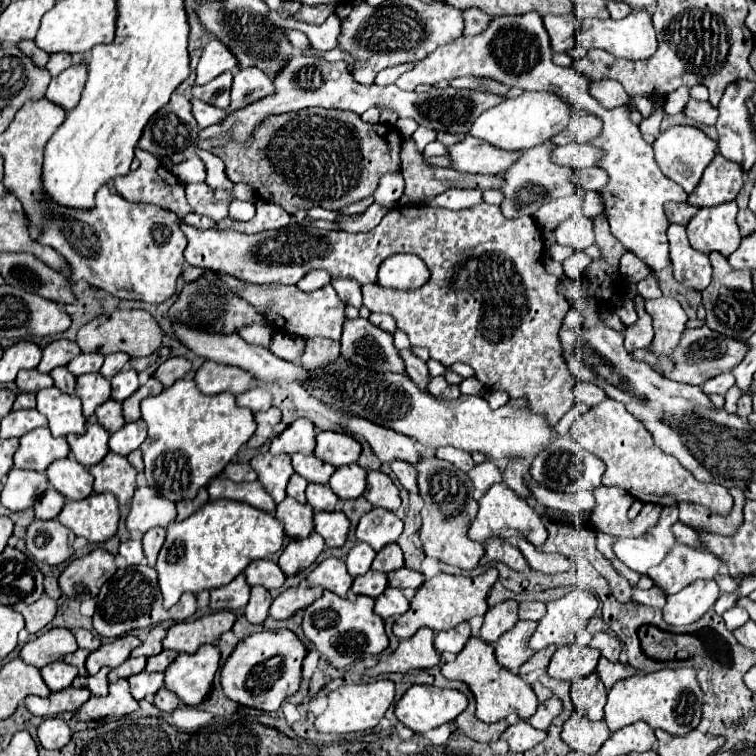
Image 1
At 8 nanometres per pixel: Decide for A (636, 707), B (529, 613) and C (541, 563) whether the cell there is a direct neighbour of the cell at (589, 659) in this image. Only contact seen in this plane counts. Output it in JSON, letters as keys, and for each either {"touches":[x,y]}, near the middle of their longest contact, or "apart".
{"A":"apart","B":"apart","C":"apart"}

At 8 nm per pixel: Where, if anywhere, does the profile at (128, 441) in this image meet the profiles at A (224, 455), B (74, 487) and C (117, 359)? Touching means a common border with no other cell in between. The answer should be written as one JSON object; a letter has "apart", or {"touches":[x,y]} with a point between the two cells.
{"A":{"touches":[147,431]},"B":"apart","C":"apart"}

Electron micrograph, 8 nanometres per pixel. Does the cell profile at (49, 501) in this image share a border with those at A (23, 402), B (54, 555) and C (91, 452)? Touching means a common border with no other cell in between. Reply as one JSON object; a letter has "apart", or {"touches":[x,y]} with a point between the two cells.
{"A":"apart","B":{"touches":[45,520]},"C":"apart"}

